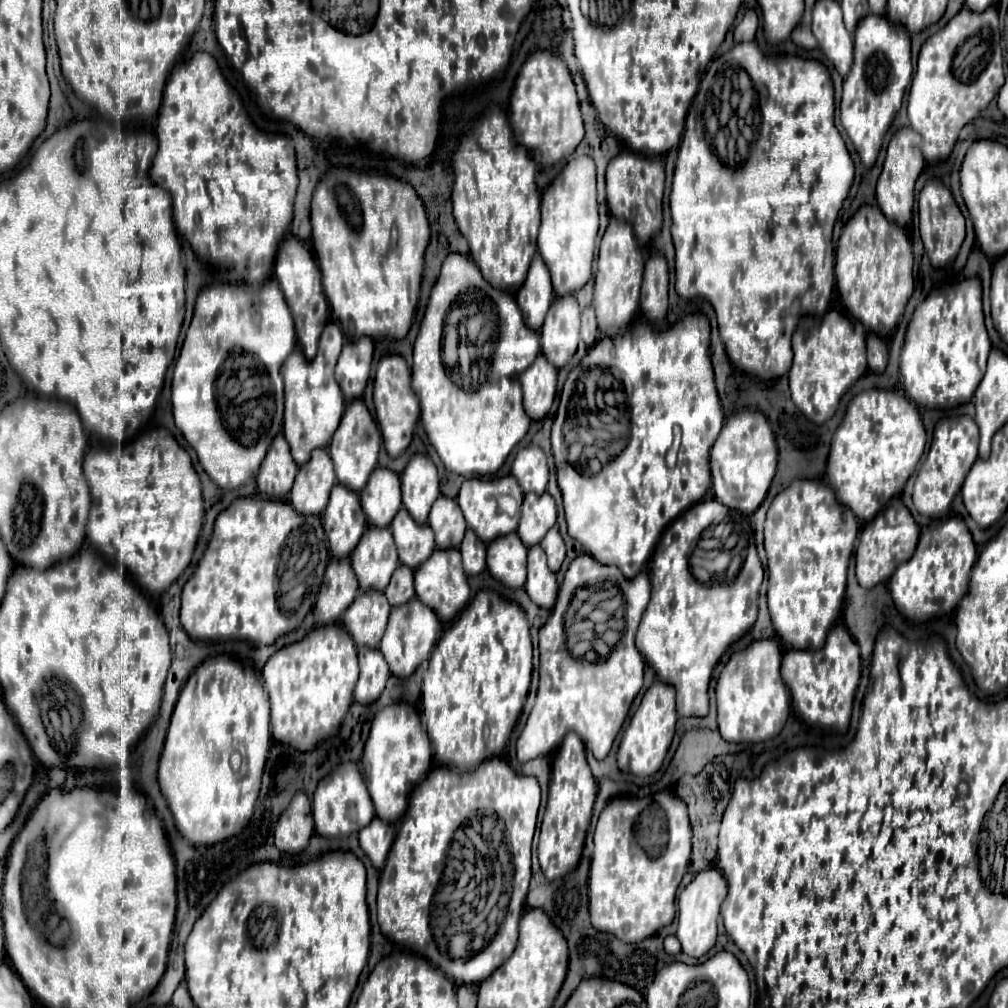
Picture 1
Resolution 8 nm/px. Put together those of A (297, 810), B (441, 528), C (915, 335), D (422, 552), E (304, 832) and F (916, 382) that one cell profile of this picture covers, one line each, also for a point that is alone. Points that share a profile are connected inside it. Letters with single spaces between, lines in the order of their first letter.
A E
B
C F
D

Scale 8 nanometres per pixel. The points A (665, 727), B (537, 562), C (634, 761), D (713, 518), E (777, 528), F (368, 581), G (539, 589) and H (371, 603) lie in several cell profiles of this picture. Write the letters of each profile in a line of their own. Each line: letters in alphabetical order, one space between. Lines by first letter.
A C
B G
D
E
F
H

